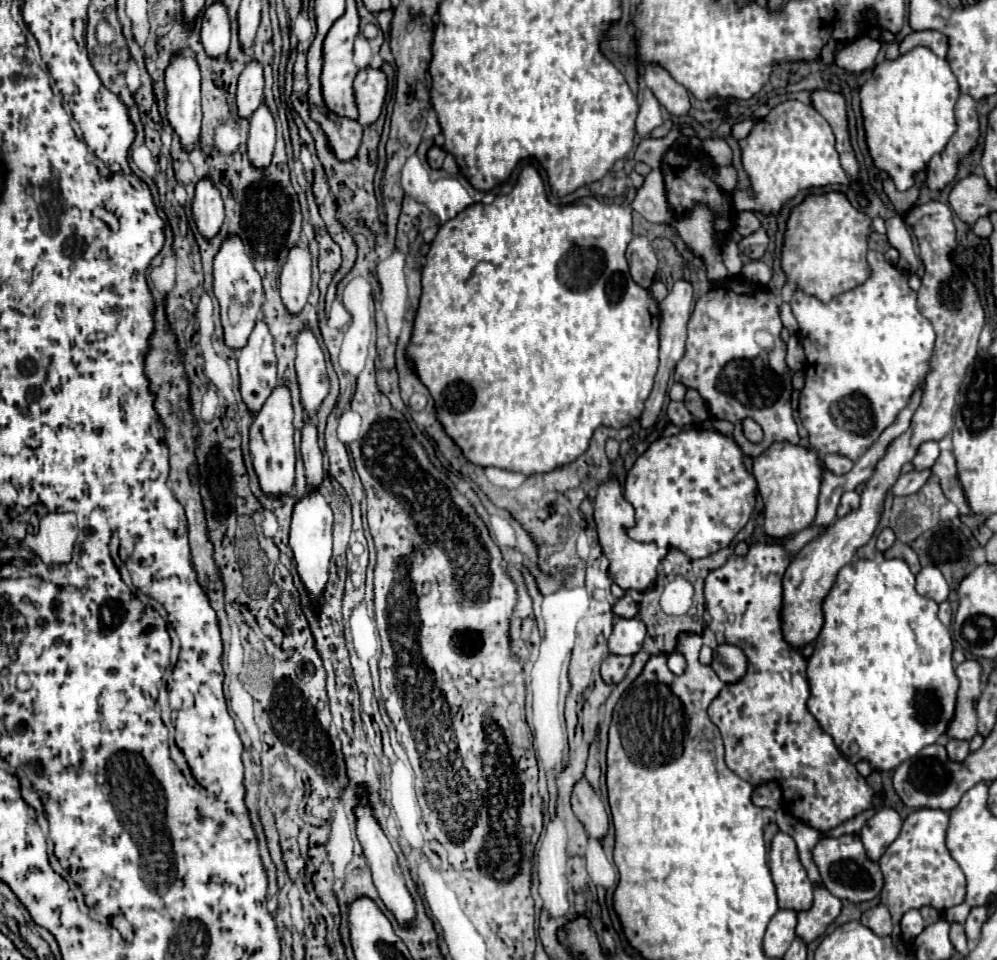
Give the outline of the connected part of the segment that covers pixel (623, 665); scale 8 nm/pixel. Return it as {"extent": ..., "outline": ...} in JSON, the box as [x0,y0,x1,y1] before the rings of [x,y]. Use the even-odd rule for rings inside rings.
{"extent":[602,655,632,683],"outline":[[[608,655],[602,663],[602,679],[606,683],[618,683],[626,677],[628,669],[632,665],[632,657],[620,657],[620,655]]]}

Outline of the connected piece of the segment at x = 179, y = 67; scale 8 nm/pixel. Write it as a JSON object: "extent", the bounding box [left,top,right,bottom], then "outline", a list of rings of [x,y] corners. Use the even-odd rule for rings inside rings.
{"extent":[166,51,202,149],"outline":[[[182,51],[174,55],[166,69],[166,109],[168,109],[168,121],[178,133],[182,145],[186,149],[194,149],[198,139],[200,139],[200,121],[202,121],[202,111],[200,111],[200,67],[194,57],[186,57]]]}

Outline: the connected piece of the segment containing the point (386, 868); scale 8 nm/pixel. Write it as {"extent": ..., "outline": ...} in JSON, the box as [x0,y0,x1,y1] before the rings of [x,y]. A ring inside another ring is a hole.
{"extent":[356,795,416,927],"outline":[[[362,795],[362,805],[364,805],[364,807],[358,807],[358,809],[356,809],[356,819],[358,819],[358,821],[356,821],[356,831],[358,831],[358,839],[360,839],[362,847],[364,847],[364,855],[366,855],[366,859],[368,859],[368,867],[370,867],[372,877],[374,877],[374,885],[376,885],[376,889],[378,889],[378,893],[380,893],[380,899],[384,901],[386,909],[396,917],[396,921],[398,921],[400,925],[408,927],[408,925],[412,925],[412,921],[414,921],[414,917],[416,917],[414,897],[410,895],[410,891],[408,891],[408,887],[406,887],[406,883],[404,883],[402,869],[400,869],[400,865],[398,865],[396,853],[392,851],[392,845],[388,843],[386,835],[382,833],[380,825],[376,823],[372,811],[368,809],[368,801],[366,801],[364,795]]]}

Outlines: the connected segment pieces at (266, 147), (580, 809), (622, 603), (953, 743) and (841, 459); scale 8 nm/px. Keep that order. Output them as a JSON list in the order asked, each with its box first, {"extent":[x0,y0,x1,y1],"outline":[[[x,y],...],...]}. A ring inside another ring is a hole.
[{"extent":[248,101,276,169],"outline":[[[262,101],[256,113],[250,117],[250,135],[248,135],[248,157],[256,169],[264,169],[274,151],[276,143],[276,123],[268,109],[268,105]]]},{"extent":[572,779,610,841],"outline":[[[586,779],[576,783],[576,787],[574,787],[572,809],[574,809],[574,815],[578,817],[578,821],[584,825],[588,837],[602,841],[608,835],[610,821],[608,821],[606,809]]]},{"extent":[612,595,640,619],"outline":[[[624,595],[622,599],[616,601],[616,605],[614,605],[612,611],[614,611],[614,615],[618,615],[618,617],[630,619],[630,617],[636,617],[636,615],[638,615],[640,607],[638,607],[638,603],[636,603],[630,595]]]},{"extent":[946,739,970,761],"outline":[[[950,739],[946,749],[948,749],[948,757],[952,761],[964,761],[968,757],[968,753],[970,753],[968,741],[960,741],[960,739]]]},{"extent":[824,455,854,475],"outline":[[[826,455],[824,457],[824,463],[826,463],[826,467],[834,473],[834,475],[844,475],[844,473],[848,473],[850,469],[852,469],[852,465],[854,465],[854,461],[852,459],[848,459],[848,457],[844,457],[844,455]]]}]

